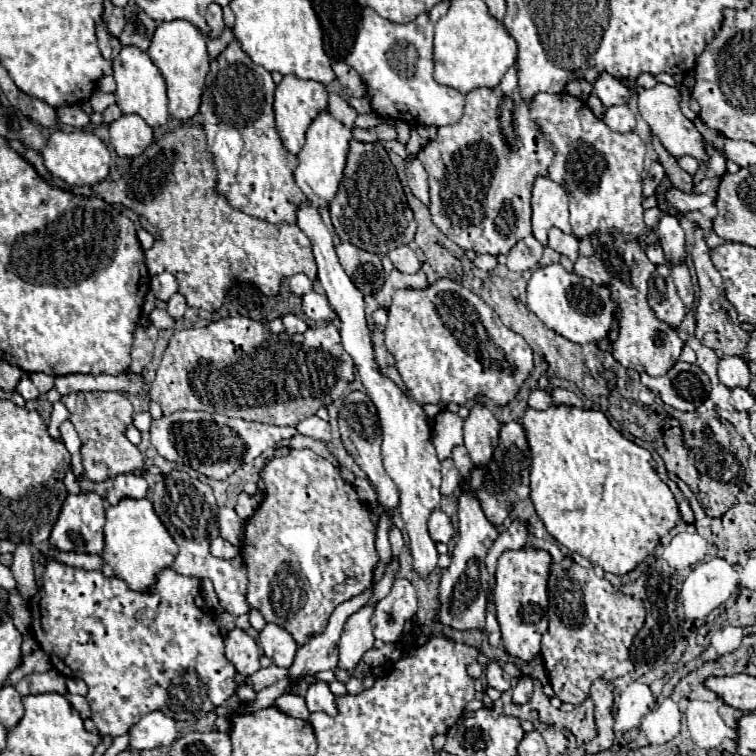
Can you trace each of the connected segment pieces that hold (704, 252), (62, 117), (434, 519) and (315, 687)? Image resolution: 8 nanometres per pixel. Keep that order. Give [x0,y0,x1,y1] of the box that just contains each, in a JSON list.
[[692,228,750,356],[58,106,90,130],[428,508,454,544],[306,680,338,716]]

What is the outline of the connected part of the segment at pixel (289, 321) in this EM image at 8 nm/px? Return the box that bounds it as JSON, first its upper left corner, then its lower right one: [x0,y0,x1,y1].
[282,314,308,334]

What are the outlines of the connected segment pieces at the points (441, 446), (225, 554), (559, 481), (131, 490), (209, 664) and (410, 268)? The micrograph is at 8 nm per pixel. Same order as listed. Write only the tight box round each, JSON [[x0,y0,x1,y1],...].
[[432,410,462,460],[210,538,240,560],[522,406,682,576],[106,474,148,506],[28,558,236,736],[388,246,420,274]]

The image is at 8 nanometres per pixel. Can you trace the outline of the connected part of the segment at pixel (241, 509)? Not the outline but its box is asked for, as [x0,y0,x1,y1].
[234,494,258,518]

